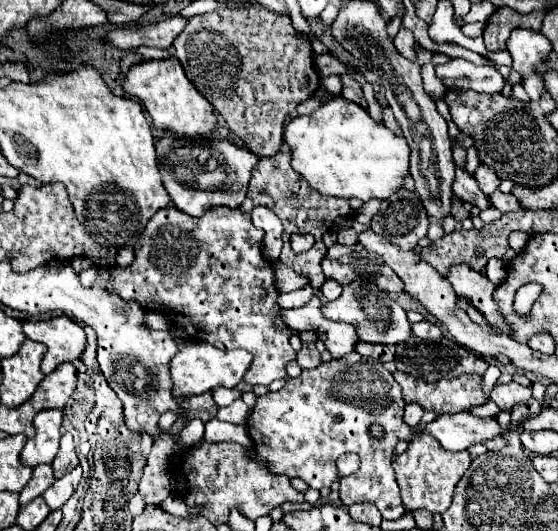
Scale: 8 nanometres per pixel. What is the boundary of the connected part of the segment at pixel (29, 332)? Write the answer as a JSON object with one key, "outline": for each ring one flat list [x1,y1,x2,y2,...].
{"outline":[[57,316,51,320,29,320,23,324,23,332,29,340,43,342,47,346,41,362,43,374,53,372,63,362,81,358,87,344,83,328,67,316]]}

